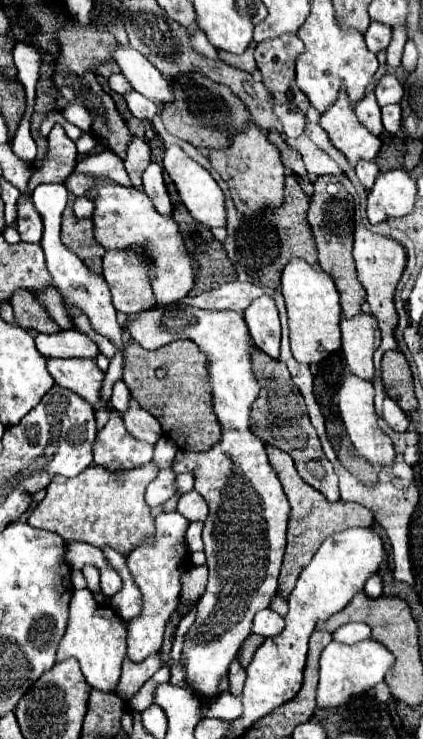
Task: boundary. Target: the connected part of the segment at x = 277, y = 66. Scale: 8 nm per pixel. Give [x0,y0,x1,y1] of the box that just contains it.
[254,34,310,138]

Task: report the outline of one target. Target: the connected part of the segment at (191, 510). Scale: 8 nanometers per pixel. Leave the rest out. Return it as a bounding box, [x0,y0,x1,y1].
[176,490,208,522]

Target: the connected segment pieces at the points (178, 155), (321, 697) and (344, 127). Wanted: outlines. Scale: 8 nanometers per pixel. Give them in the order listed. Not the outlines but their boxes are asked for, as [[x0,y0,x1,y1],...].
[[164,146,226,228],[318,640,394,706],[320,88,380,166]]

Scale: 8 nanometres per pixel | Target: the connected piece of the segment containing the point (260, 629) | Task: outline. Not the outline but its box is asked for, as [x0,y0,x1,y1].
[252,608,284,638]

